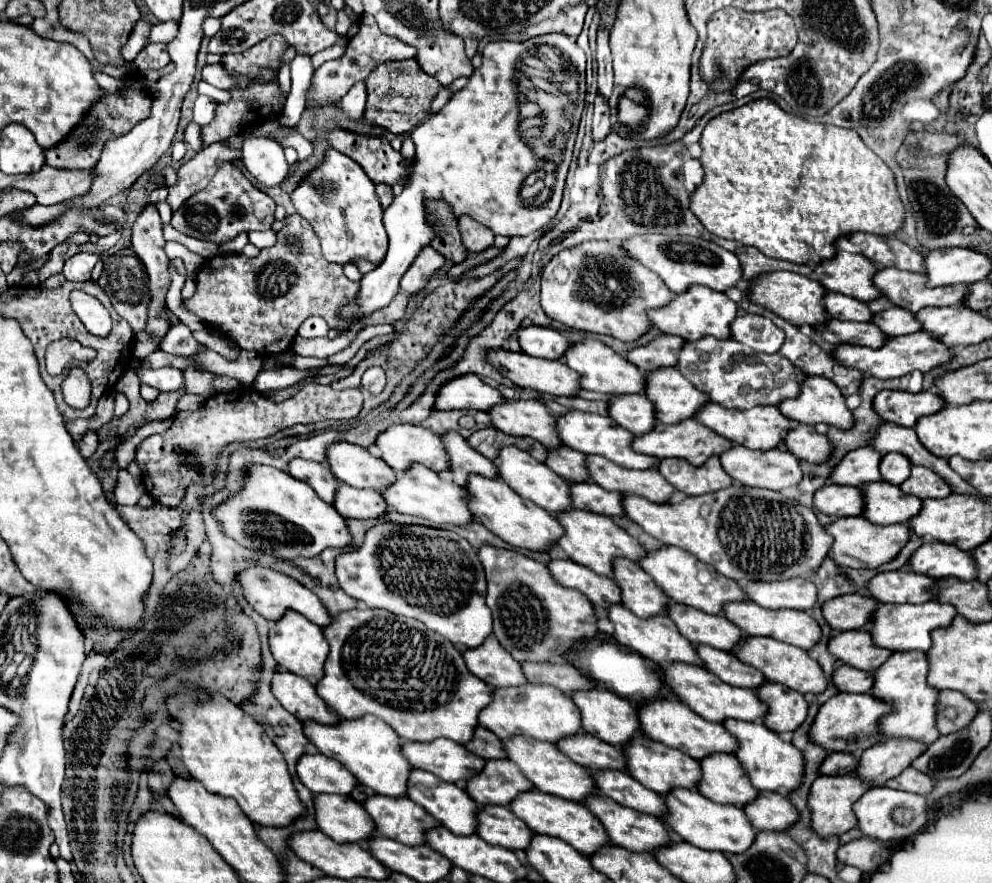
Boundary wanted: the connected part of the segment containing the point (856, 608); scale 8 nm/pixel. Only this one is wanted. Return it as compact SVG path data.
M843 595L823 605L823 617L833 631L861 629L867 625L867 617L871 617L871 609L875 609L875 605L877 601L871 595Z

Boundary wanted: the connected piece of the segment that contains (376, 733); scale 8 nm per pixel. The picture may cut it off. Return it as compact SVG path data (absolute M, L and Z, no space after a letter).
M365 715L363 719L355 721L339 721L339 725L313 725L313 723L303 723L305 733L309 741L327 757L339 761L345 765L357 779L359 783L371 787L379 795L385 797L407 797L407 781L411 773L411 763L403 757L401 745L403 741L399 735L379 717Z

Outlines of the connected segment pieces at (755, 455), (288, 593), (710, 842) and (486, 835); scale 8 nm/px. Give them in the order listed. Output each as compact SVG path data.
M737 445L721 455L721 465L735 481L741 481L747 487L763 487L763 489L771 489L771 491L781 491L781 489L799 485L799 481L803 479L801 461L793 453L781 451L781 449L753 451L753 449Z
M257 565L257 567L251 567L251 569L243 571L239 581L243 585L243 593L245 593L247 601L251 603L251 607L269 621L279 621L279 617L283 617L283 613L287 613L289 609L305 615L309 621L313 621L319 627L327 627L333 621L327 607L319 601L317 595L313 595L307 587L303 587L295 579L291 579L291 577L287 577L287 575L283 575L283 573L275 571L275 569Z
M675 789L665 797L665 801L667 801L669 813L667 817L663 817L663 821L673 831L677 831L687 843L699 849L721 851L721 853L745 853L755 841L757 831L753 829L745 811L737 807L719 805L693 789Z
M485 805L479 813L479 831L477 835L483 837L487 843L511 849L511 851L525 851L535 835L511 809L499 805Z

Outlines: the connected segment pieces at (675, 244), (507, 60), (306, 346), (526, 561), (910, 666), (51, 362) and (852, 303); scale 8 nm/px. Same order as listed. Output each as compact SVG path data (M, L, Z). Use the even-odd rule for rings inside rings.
M637 235L623 243L623 251L655 271L673 293L685 293L691 285L703 285L725 293L743 277L743 267L735 253L699 239L699 237L669 237L669 235Z
M529 41L487 43L483 49L483 63L473 71L469 83L449 99L439 115L433 115L415 127L411 139L415 141L417 155L409 183L385 209L383 217L389 235L387 257L379 267L361 277L359 299L343 309L345 315L355 313L357 317L363 317L365 313L387 307L399 291L399 281L415 261L419 249L431 245L431 241L439 235L437 229L429 227L423 207L427 199L445 201L453 209L455 217L469 215L495 231L495 235L509 237L535 233L557 215L565 175L559 175L559 201L549 201L535 209L523 205L519 195L521 183L539 167L537 157L523 143L519 129L515 127L515 119L519 119L515 65L525 49L529 49Z
M357 321L357 323L353 323L351 333L347 333L343 337L335 337L335 341L331 341L327 337L317 337L317 339L299 339L299 337L295 337L293 339L293 351L297 351L299 355L313 355L313 357L327 359L327 357L335 355L337 351L345 349L359 331L361 331L361 323Z
M483 545L479 559L487 577L487 607L493 613L493 633L515 661L551 663L559 645L573 645L597 637L595 611L591 601L559 585L543 563L533 561L513 549Z
M895 651L877 671L873 695L883 701L895 703L895 713L885 715L879 723L883 737L915 739L923 743L933 743L939 737L937 731L937 695L939 691L927 683L929 661L925 651Z
M59 339L47 347L47 371L49 375L61 375L69 361L93 361L95 349L83 347L79 341L73 339Z
M827 293L825 307L829 317L841 319L841 321L871 321L873 317L871 309L863 301L857 301L841 293Z

